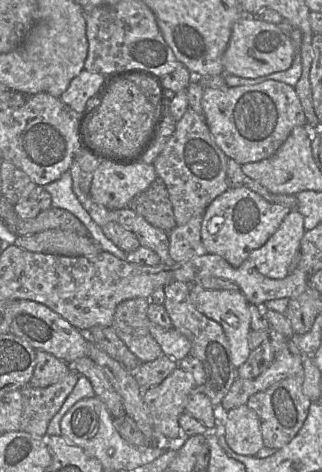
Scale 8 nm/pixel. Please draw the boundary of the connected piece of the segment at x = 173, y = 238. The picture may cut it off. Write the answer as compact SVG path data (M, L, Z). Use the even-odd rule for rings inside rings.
M203 214L193 216L186 224L176 225L169 233L171 262L182 263L208 253L201 239Z

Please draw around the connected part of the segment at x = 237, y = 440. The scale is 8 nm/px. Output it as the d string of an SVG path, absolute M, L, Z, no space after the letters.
M247 404L221 413L221 415L221 432L235 453L255 456L264 447L260 420Z

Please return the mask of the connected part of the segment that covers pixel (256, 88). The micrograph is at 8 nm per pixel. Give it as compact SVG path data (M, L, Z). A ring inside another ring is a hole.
M275 80L222 89L207 87L203 89L201 104L215 143L240 165L272 156L296 126L306 125L294 87Z

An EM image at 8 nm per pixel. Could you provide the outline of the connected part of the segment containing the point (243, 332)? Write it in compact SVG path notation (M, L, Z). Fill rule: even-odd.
M192 285L190 300L196 309L218 322L227 337L233 365L238 368L249 357L250 303L240 291L212 290Z

